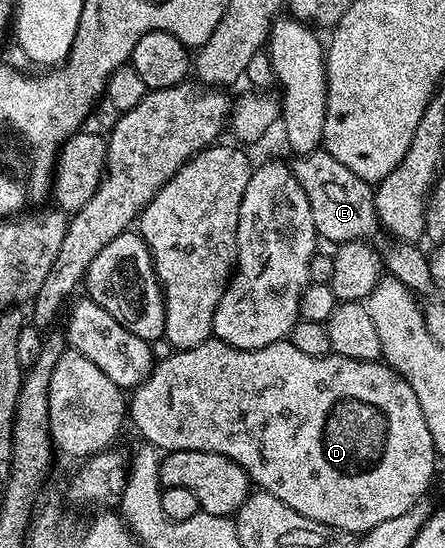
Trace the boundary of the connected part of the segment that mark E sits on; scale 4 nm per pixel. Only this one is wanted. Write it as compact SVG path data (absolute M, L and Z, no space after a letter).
M324 149L297 156L291 162L291 171L308 198L313 225L319 237L341 245L370 239L376 229L379 230L373 186L356 176L352 170L345 168Z

